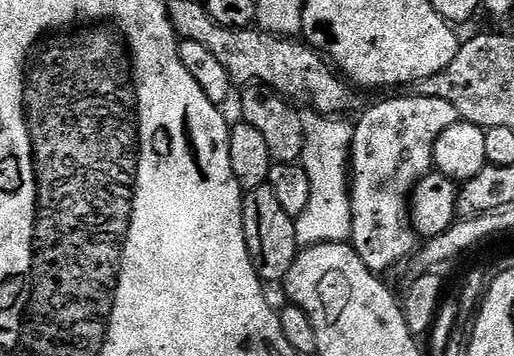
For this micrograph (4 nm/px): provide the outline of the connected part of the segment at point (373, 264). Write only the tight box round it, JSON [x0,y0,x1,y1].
[350,92,461,272]

